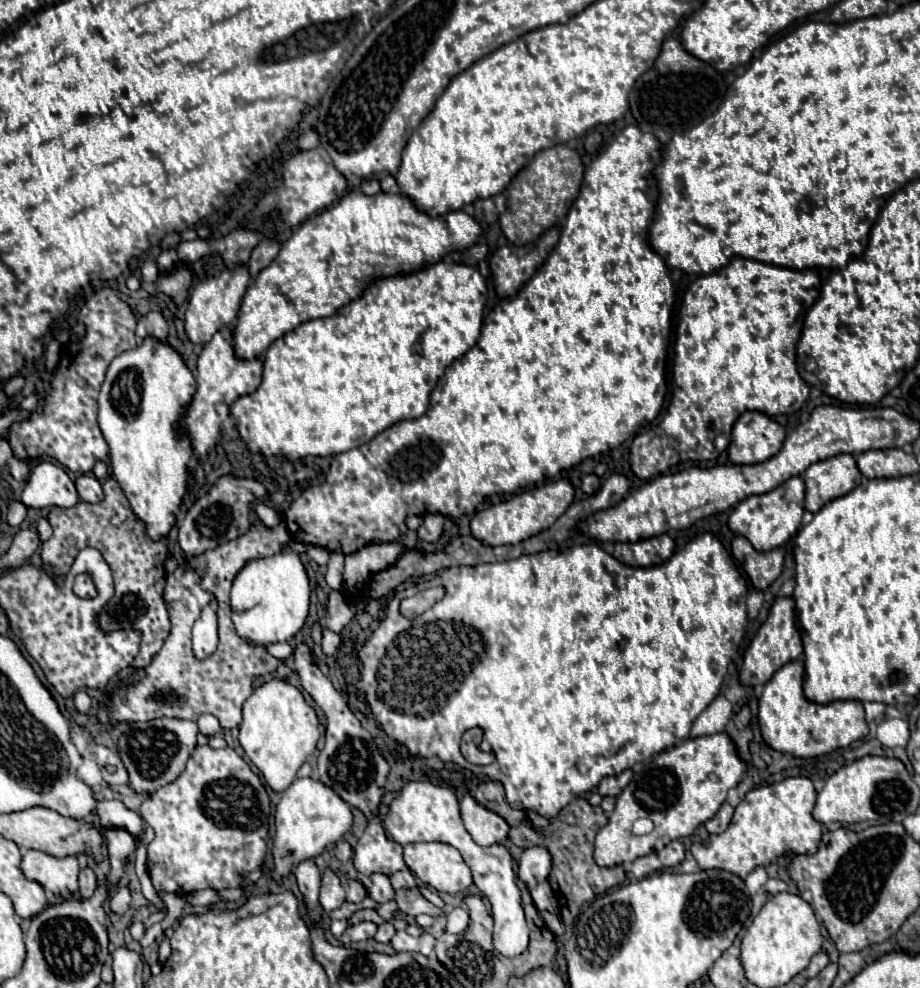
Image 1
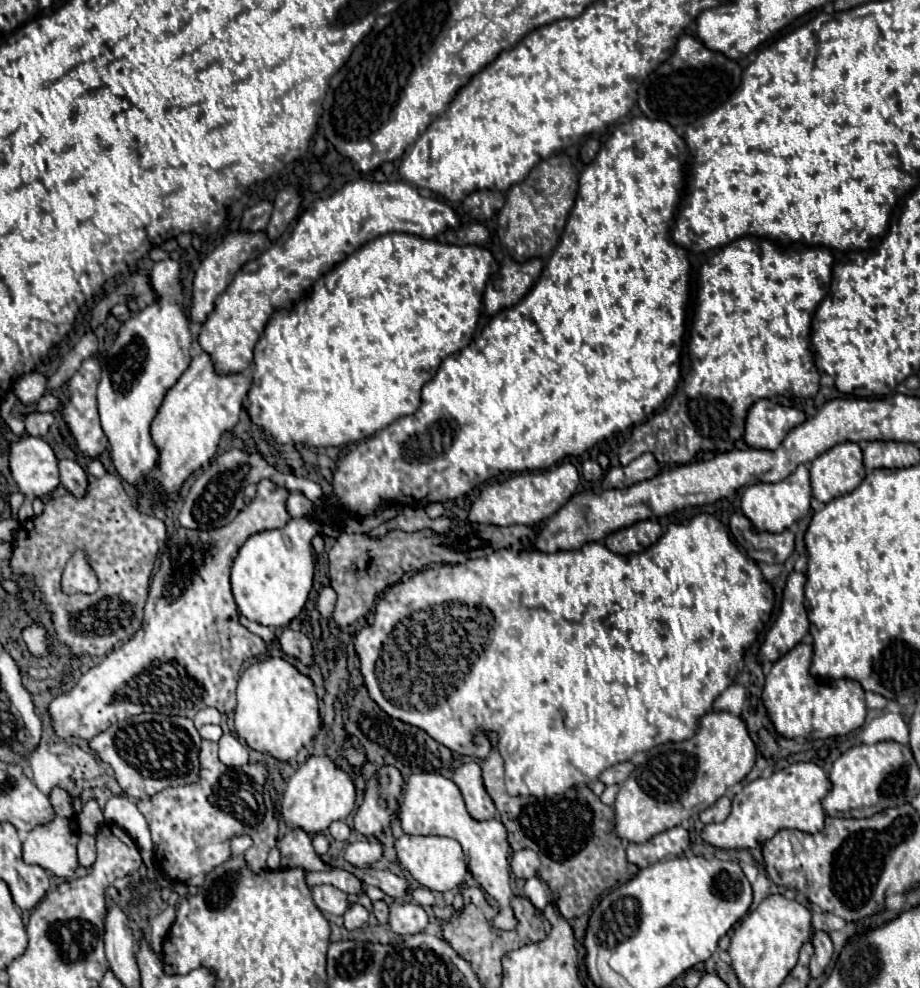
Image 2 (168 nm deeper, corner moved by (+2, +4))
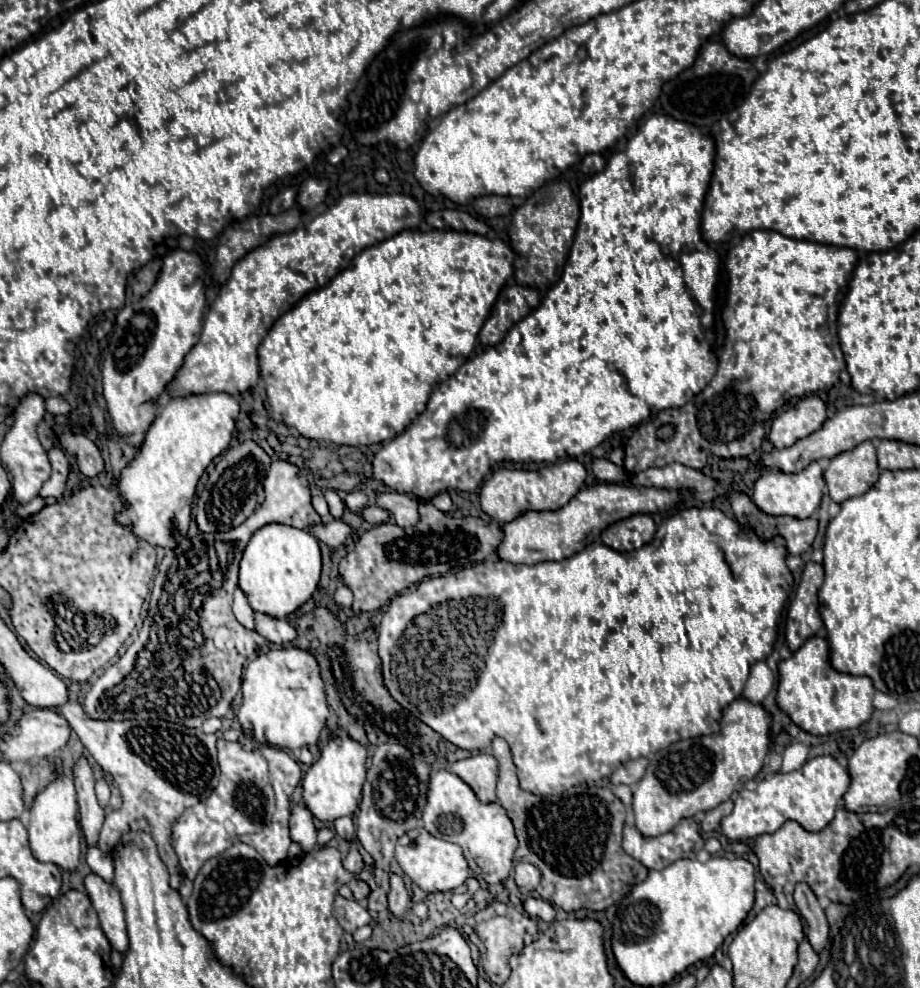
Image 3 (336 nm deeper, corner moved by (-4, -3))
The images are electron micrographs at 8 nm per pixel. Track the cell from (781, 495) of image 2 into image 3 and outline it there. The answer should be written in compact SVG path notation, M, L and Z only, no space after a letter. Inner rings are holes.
M811 463L807 469L795 475L781 473L781 471L763 471L753 487L753 503L765 515L775 515L775 517L789 515L797 519L807 519L817 511L823 497L823 489L825 483L823 483L823 471L819 463Z

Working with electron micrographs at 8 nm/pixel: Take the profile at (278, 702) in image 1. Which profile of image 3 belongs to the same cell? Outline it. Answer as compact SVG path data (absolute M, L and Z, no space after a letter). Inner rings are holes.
M295 647L273 649L265 655L259 655L255 661L247 665L247 671L243 675L243 703L237 713L237 719L243 731L249 729L257 745L263 745L263 737L267 745L289 749L289 751L315 745L325 727L327 715L329 715L329 705L327 705L326 694L323 691L323 681L319 675L317 661L309 651L295 649Z

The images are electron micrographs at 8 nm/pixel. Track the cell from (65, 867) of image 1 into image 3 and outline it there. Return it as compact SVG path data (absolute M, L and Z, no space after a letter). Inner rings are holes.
M61 775L51 785L47 785L33 801L33 807L29 811L29 845L37 861L53 863L61 867L63 871L75 871L81 859L81 827L77 821L77 793L73 779L67 775Z

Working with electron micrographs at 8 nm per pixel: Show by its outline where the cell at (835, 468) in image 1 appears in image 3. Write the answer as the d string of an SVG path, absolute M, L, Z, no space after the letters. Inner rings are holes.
M865 441L851 451L831 459L823 473L831 501L843 503L847 499L867 493L879 479L879 467L873 443Z

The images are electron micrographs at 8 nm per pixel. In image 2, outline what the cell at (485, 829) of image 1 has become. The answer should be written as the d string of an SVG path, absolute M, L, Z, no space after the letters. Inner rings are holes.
M477 762L461 764L453 774L453 782L463 792L467 810L475 820L489 820L497 816L497 808L483 786L481 768Z

